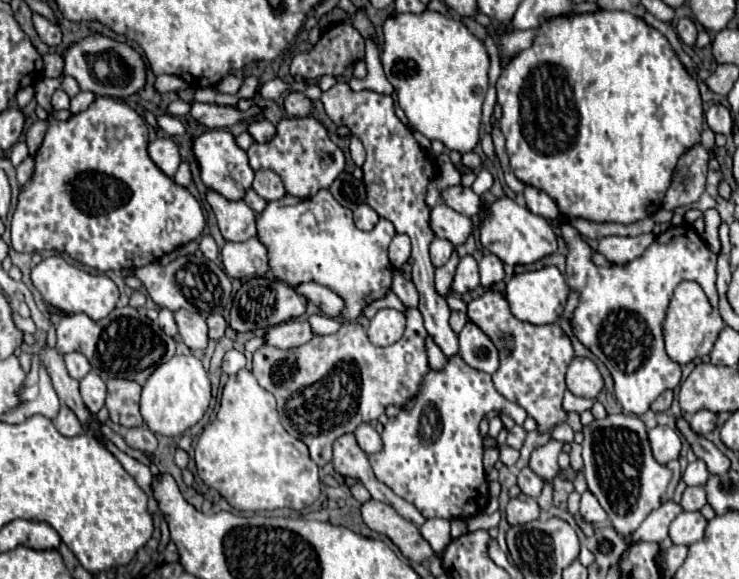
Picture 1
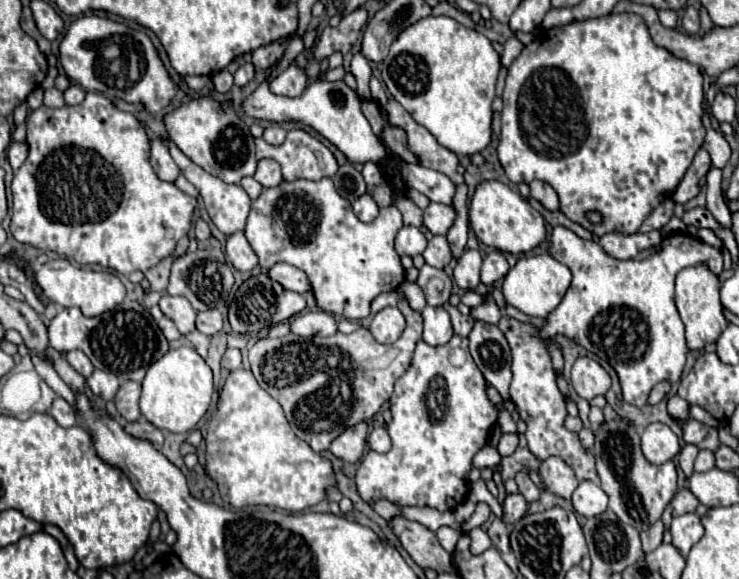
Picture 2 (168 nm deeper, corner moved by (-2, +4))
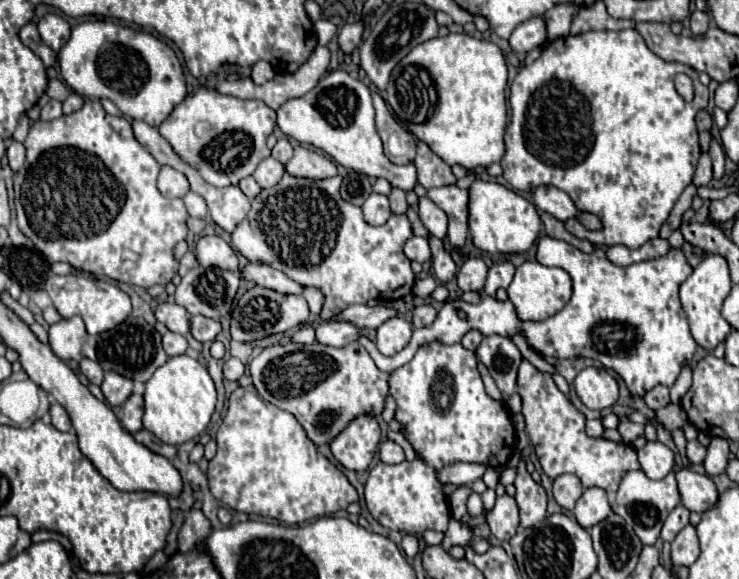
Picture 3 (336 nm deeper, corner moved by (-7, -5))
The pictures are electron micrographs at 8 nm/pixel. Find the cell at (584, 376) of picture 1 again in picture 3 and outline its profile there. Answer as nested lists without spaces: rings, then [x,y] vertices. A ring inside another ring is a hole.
[[[585,368],[575,378],[575,390],[581,402],[591,410],[605,410],[617,402],[617,380],[605,368]]]

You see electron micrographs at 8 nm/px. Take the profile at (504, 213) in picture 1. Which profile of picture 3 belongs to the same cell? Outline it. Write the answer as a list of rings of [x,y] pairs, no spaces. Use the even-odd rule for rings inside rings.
[[[475,180],[469,186],[469,234],[473,244],[489,254],[497,252],[525,252],[529,250],[541,230],[541,218],[533,202],[499,182]]]

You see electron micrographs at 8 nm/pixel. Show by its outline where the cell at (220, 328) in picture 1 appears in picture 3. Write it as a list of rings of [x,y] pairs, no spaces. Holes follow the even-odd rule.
[[[189,316],[189,324],[191,324],[191,334],[197,342],[215,340],[215,336],[221,332],[221,324],[205,316]]]

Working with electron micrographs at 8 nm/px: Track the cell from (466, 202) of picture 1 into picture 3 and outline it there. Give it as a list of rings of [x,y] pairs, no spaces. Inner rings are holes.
[[[345,70],[325,74],[311,92],[281,104],[277,112],[277,124],[289,138],[301,144],[321,148],[345,168],[373,178],[387,178],[393,186],[405,192],[413,190],[417,184],[417,170],[413,164],[397,166],[391,164],[383,154],[381,138],[375,130],[375,110],[371,102],[371,92],[361,80],[351,78]]]

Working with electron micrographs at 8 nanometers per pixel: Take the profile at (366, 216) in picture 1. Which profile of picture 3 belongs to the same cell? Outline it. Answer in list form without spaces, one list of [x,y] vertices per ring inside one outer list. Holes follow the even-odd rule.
[[[373,192],[373,194],[365,200],[365,204],[363,204],[361,208],[363,208],[363,214],[365,214],[365,222],[371,224],[371,226],[381,226],[381,224],[385,224],[385,222],[389,220],[389,216],[391,216],[391,208],[389,208],[387,196],[377,194],[377,192]]]

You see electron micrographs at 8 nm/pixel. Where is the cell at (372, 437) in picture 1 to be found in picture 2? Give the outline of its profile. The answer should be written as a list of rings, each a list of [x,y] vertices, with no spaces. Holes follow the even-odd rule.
[[[374,427],[368,433],[368,445],[370,445],[370,449],[374,449],[378,453],[386,453],[392,447],[390,445],[390,437],[388,437],[388,431],[384,427]]]

